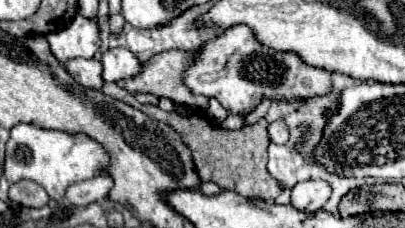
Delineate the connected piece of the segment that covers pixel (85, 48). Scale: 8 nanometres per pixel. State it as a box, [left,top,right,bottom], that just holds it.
[46,16,100,64]

